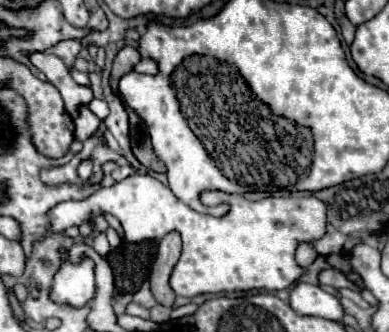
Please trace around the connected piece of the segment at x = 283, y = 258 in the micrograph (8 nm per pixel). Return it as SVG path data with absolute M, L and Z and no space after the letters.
M133 174L111 188L101 188L95 194L83 198L83 200L69 200L69 202L59 202L49 210L49 226L51 232L63 232L69 226L79 226L81 224L81 214L99 214L107 212L113 214L127 236L127 242L143 242L151 240L151 236L163 236L167 232L177 230L183 238L183 254L179 262L175 264L175 270L171 274L171 288L175 290L177 296L197 296L197 294L219 294L219 292L245 292L245 290L283 290L289 288L293 282L297 282L307 270L301 268L295 262L295 250L299 244L315 244L319 238L325 234L327 226L327 208L325 204L315 198L315 196L267 196L261 200L247 200L243 195L233 200L231 210L223 218L213 218L209 214L195 212L189 208L185 202L181 202L169 186L161 184L153 176L139 176Z

